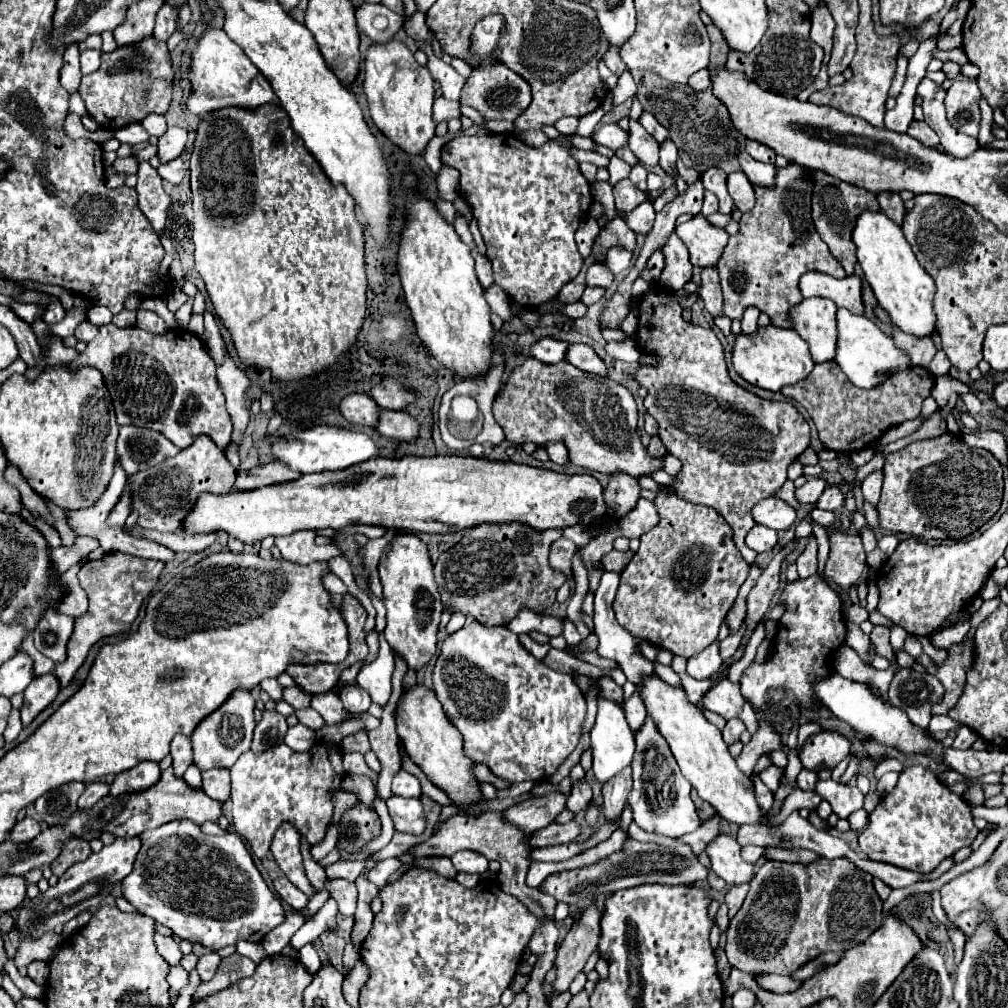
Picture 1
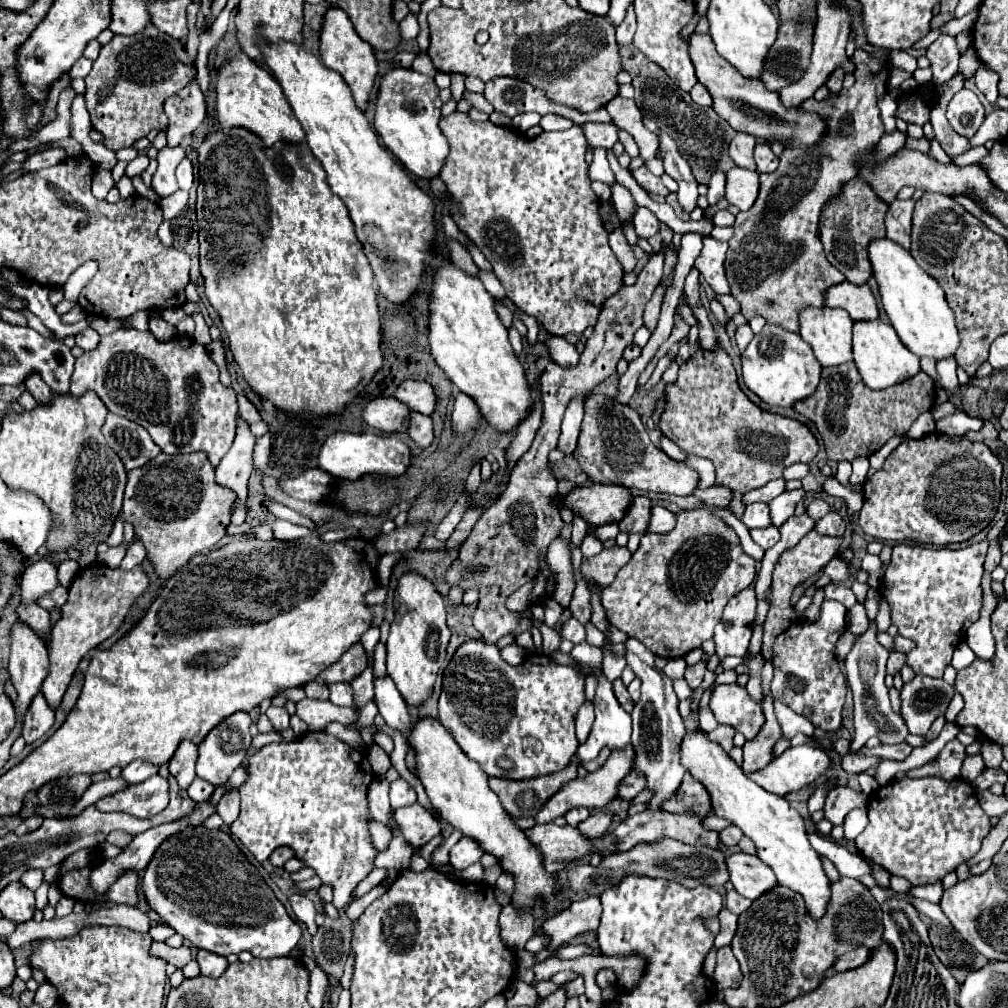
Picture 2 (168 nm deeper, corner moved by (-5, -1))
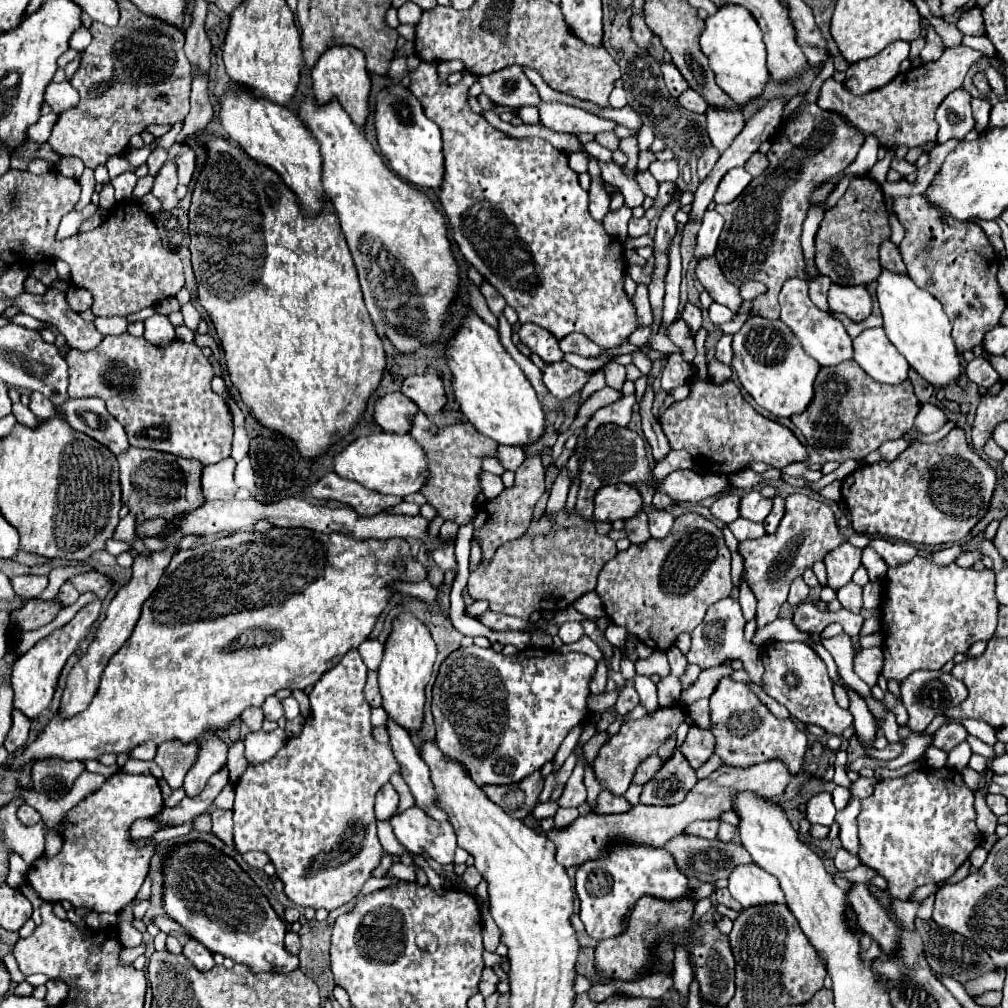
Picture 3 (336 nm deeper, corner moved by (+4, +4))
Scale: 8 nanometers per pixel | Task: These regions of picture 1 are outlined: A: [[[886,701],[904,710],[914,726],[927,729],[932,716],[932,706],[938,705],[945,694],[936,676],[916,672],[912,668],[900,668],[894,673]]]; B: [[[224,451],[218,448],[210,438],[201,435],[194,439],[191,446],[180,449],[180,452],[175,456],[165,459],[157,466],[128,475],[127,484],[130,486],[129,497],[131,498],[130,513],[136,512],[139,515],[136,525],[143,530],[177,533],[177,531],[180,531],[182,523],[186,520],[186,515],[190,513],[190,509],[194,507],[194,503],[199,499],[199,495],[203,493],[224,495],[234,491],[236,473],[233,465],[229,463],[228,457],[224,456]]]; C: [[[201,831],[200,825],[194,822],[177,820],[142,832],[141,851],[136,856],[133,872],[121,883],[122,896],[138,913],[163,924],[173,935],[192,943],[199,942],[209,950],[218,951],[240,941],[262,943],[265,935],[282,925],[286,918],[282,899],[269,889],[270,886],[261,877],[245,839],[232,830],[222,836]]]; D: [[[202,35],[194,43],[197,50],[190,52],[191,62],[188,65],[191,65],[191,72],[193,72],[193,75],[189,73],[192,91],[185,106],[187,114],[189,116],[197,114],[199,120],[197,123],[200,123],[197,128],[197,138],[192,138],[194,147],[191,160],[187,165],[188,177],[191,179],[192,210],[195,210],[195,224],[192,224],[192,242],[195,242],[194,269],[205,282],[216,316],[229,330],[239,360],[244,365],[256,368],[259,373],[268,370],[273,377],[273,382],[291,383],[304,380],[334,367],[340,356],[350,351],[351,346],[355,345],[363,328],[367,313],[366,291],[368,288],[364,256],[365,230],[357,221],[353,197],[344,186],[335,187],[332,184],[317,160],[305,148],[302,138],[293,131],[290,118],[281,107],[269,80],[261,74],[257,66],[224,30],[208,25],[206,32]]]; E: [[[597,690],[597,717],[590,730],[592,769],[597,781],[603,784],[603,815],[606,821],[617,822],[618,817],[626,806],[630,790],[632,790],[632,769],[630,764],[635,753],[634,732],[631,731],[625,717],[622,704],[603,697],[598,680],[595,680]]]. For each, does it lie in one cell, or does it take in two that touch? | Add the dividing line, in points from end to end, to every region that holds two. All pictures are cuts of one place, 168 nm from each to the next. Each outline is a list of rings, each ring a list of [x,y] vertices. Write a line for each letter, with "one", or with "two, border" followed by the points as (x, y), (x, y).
A: one
B: one
C: one
D: two, border (279, 105), (264, 104), (253, 109), (222, 107), (207, 113), (199, 120)
E: two, border (629, 767), (624, 767), (602, 783)

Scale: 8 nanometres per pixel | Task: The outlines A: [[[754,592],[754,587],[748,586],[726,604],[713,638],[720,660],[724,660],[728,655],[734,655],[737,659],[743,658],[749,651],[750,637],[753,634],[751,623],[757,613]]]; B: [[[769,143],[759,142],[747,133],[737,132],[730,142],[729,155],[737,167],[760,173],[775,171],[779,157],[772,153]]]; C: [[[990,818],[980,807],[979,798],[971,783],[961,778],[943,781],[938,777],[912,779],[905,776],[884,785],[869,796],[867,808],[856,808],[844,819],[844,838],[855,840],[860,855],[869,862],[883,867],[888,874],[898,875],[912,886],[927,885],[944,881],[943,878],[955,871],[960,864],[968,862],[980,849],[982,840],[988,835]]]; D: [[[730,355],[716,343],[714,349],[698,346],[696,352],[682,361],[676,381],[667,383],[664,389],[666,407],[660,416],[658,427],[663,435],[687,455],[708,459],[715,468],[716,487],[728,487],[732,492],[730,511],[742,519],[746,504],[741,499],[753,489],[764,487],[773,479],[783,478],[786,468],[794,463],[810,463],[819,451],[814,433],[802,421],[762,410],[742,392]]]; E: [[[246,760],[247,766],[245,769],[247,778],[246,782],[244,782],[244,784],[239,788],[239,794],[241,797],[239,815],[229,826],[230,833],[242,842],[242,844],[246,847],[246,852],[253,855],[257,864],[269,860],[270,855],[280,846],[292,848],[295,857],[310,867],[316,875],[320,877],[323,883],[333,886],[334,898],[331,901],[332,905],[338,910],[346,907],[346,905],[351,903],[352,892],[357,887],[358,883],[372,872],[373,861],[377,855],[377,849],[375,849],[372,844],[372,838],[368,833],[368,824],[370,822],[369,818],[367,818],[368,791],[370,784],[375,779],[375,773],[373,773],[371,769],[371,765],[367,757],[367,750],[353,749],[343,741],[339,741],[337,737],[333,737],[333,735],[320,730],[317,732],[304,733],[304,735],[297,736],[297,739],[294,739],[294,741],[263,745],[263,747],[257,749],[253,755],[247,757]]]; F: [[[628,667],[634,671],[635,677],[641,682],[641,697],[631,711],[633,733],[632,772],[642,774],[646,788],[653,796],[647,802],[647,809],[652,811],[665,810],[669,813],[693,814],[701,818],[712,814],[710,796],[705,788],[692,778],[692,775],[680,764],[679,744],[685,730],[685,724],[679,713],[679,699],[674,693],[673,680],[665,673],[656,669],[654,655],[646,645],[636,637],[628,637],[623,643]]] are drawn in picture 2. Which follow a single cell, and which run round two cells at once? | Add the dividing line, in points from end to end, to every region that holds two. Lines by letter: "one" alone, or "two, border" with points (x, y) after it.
A: one
B: two, border (758, 141), (752, 150), (752, 157), (757, 171)
C: two, border (867, 808), (868, 821), (855, 839)
D: one
E: one
F: two, border (687, 772), (682, 778), (676, 796), (670, 798), (663, 805), (664, 808)

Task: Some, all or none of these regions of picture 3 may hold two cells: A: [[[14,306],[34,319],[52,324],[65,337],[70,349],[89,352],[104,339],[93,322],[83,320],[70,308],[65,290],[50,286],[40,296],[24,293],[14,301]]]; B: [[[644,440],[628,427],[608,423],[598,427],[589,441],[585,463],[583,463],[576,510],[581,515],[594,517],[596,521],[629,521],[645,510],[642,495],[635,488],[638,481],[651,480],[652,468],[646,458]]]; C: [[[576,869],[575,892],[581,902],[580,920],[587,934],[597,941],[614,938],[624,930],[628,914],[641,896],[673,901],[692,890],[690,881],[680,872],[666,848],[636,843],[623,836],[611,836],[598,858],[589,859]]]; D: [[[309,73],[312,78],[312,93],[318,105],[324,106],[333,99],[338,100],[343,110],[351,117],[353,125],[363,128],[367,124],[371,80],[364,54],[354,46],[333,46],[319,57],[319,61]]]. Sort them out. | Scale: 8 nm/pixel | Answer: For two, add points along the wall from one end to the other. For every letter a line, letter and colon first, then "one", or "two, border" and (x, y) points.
A: one
B: two, border (633, 485), (629, 483), (604, 485), (594, 495), (592, 516)
C: one
D: one

